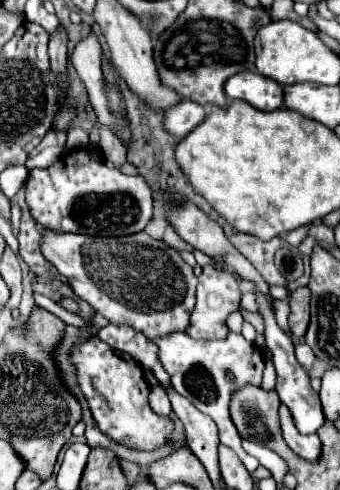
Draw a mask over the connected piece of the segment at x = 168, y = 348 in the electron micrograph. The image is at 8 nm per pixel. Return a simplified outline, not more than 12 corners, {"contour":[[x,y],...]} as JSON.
{"contour":[[243,335],[156,337],[177,393],[207,413],[249,473],[229,401],[261,385],[263,353]]}

